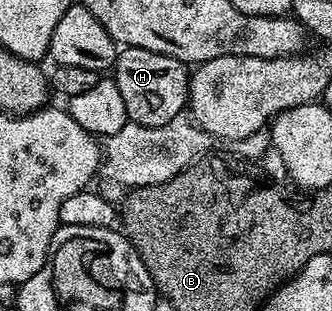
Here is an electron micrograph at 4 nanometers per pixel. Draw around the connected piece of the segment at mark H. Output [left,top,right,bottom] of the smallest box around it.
[112,47,191,129]

